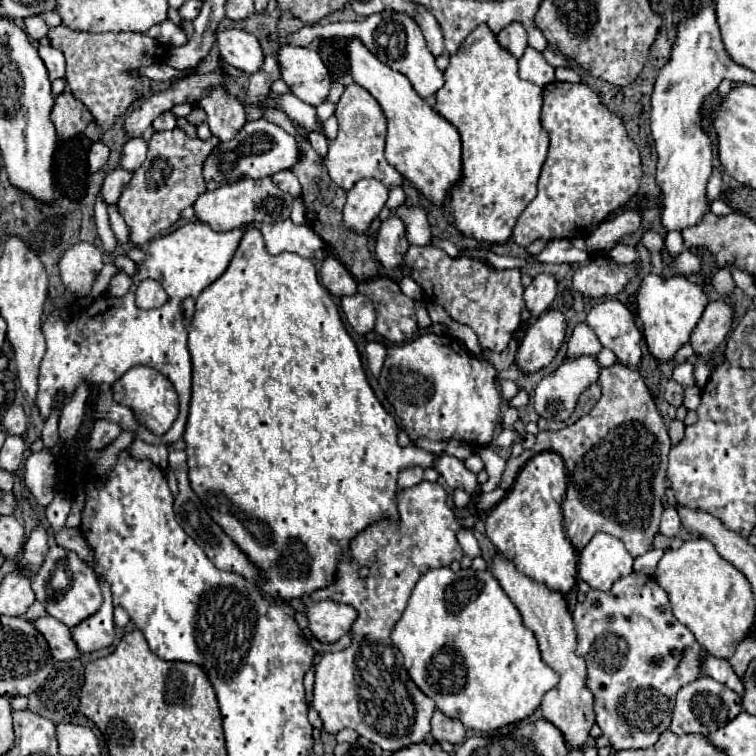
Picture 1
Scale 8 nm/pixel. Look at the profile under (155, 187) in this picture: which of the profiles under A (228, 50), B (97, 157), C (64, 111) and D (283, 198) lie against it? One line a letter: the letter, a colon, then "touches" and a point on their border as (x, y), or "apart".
A: apart
B: apart
C: apart
D: touches (199, 196)

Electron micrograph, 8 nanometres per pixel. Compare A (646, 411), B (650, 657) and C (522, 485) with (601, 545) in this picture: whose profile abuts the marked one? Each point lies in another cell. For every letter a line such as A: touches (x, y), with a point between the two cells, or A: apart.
A: touches (613, 536)
B: touches (612, 584)
C: touches (576, 564)

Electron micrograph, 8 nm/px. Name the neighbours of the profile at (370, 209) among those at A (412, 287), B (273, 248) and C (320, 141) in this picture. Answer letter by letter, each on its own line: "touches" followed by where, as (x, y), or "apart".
A: apart
B: apart
C: apart

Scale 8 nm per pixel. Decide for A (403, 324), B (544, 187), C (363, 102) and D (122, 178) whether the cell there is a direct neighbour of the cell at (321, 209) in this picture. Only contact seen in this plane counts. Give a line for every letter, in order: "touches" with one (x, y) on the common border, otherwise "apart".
A: touches (365, 279)
B: apart
C: touches (331, 177)
D: apart

